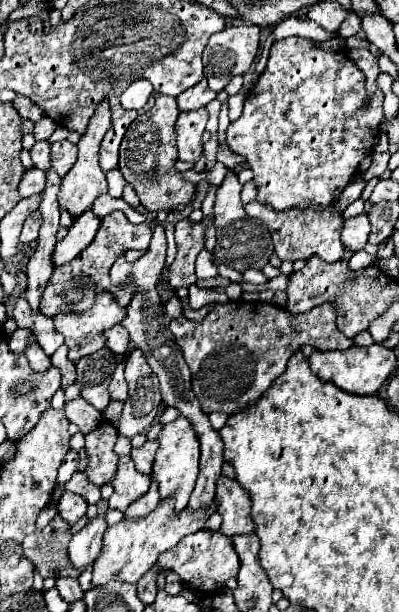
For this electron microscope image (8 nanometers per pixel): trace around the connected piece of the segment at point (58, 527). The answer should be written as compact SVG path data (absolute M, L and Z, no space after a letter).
M56 515L44 529L34 531L24 539L24 555L36 565L44 579L48 577L74 577L78 579L82 571L74 571L68 557L68 541L72 539L70 525Z

